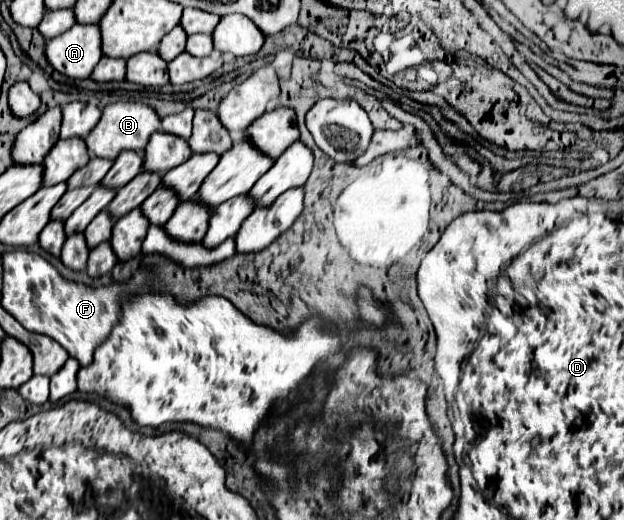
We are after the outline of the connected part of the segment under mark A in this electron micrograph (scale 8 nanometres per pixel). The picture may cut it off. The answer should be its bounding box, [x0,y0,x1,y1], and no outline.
[46,24,102,78]

